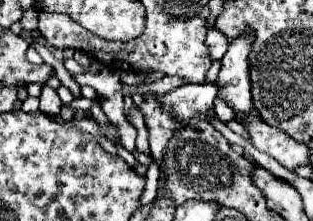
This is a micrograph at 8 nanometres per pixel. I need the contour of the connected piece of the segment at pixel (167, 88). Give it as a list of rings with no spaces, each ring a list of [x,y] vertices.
[[[163,76],[163,78],[155,80],[155,82],[149,82],[149,84],[139,84],[139,86],[123,84],[122,92],[124,95],[153,92],[153,94],[159,94],[159,96],[161,96],[161,94],[167,94],[167,92],[171,92],[171,90],[175,90],[175,88],[179,88],[179,86],[183,86],[183,84],[185,84],[183,78],[177,78],[177,76]]]

